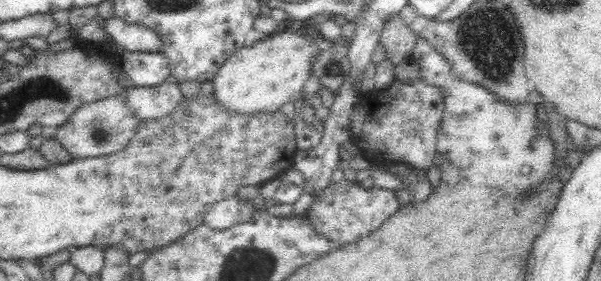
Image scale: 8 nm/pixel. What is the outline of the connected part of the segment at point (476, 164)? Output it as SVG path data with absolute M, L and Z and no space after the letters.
M418 40L412 52L420 66L420 75L446 88L447 110L440 126L436 149L450 160L473 184L523 190L539 182L554 168L555 144L549 135L548 120L539 117L539 104L513 103L481 84L461 81L450 73L446 56L435 51L425 40Z

